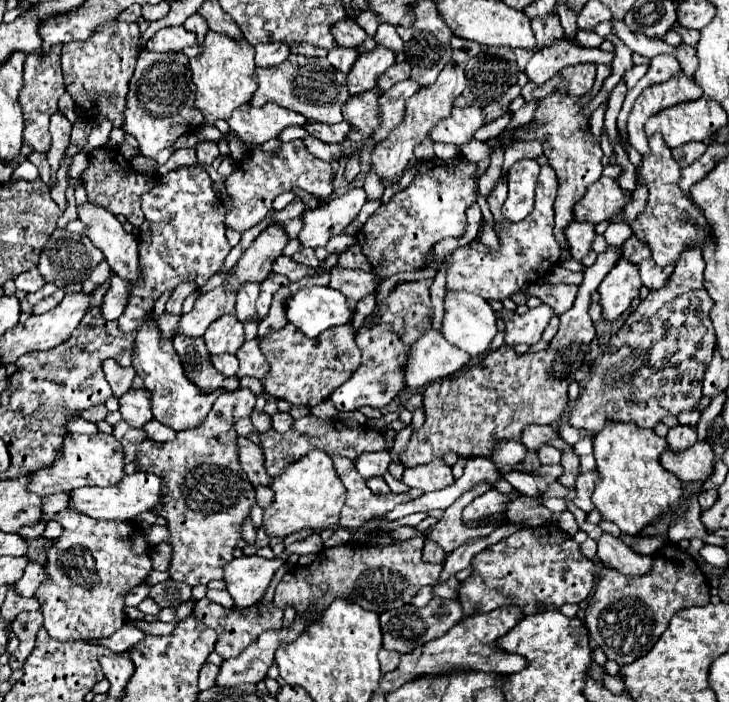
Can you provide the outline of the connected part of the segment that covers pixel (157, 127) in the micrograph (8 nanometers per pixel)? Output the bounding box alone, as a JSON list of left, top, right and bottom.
[124,52,204,158]

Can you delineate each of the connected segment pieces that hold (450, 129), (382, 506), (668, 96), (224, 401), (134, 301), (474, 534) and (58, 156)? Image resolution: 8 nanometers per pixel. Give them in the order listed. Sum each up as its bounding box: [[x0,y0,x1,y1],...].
[[428,106,484,146],[332,456,424,530],[628,72,702,156],[134,388,256,586],[118,168,232,332],[426,482,505,554],[46,112,72,188]]

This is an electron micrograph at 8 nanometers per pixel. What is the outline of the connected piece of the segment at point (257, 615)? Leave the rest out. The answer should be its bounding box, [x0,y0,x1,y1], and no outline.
[194,598,282,660]

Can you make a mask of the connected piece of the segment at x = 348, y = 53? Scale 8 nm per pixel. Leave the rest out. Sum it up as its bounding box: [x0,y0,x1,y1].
[328,48,358,74]

